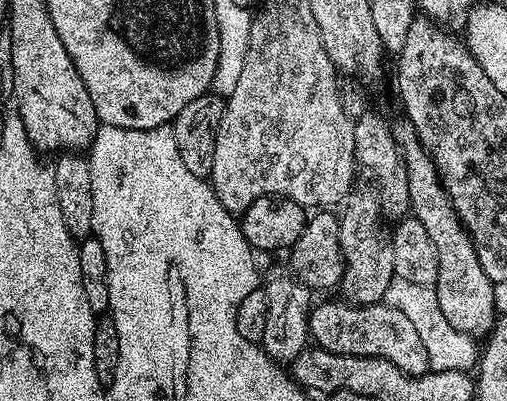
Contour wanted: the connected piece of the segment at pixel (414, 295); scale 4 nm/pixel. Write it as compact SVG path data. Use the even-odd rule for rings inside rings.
M394 276L391 286L387 286L384 303L390 304L395 310L399 310L415 325L419 338L423 338L423 346L427 346L427 358L429 359L429 367L432 371L459 370L460 372L469 372L476 369L479 363L478 341L474 337L455 330L455 326L451 326L451 322L447 322L447 318L443 318L443 310L439 310L439 298L437 297L436 287L419 286L419 282L406 282L403 278Z

